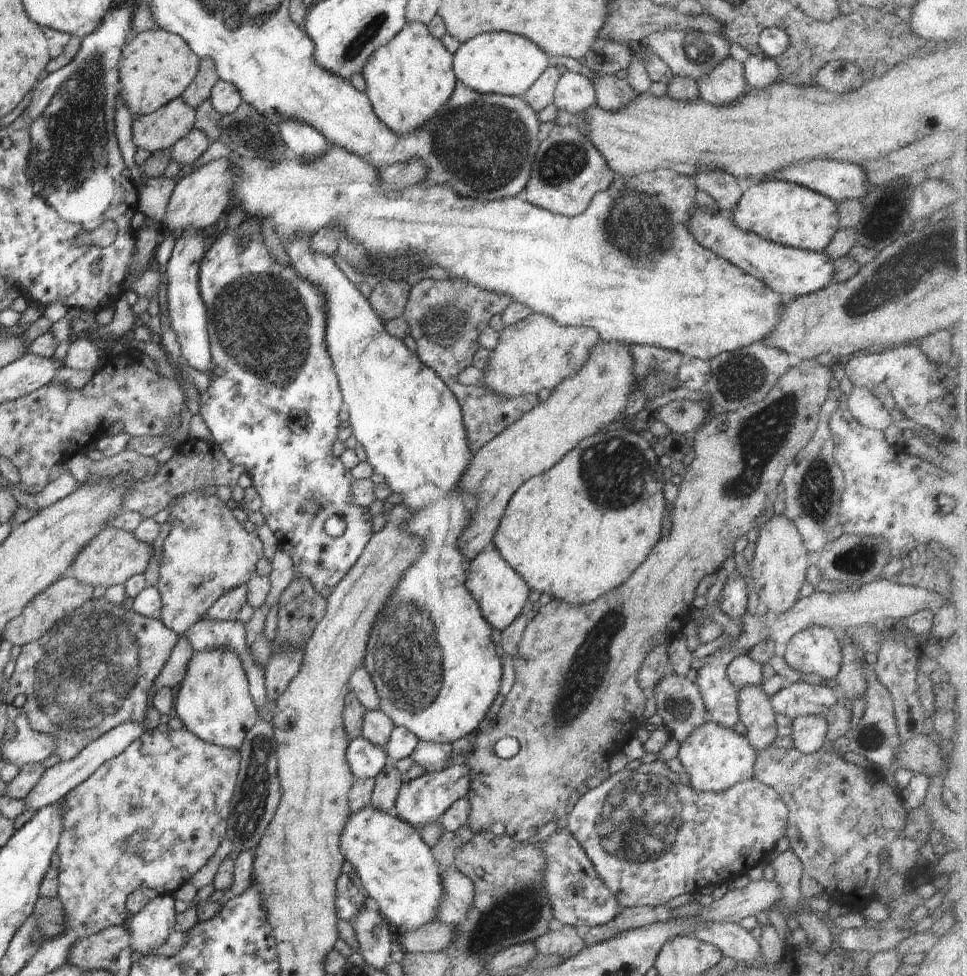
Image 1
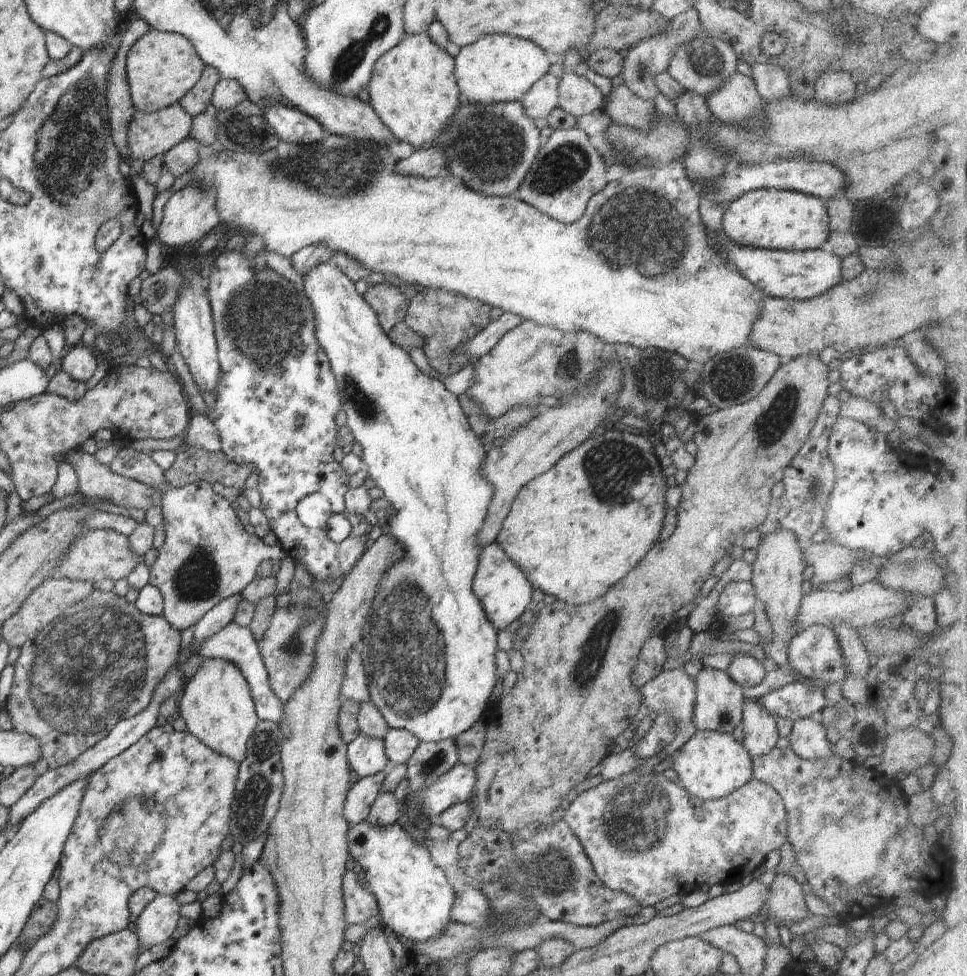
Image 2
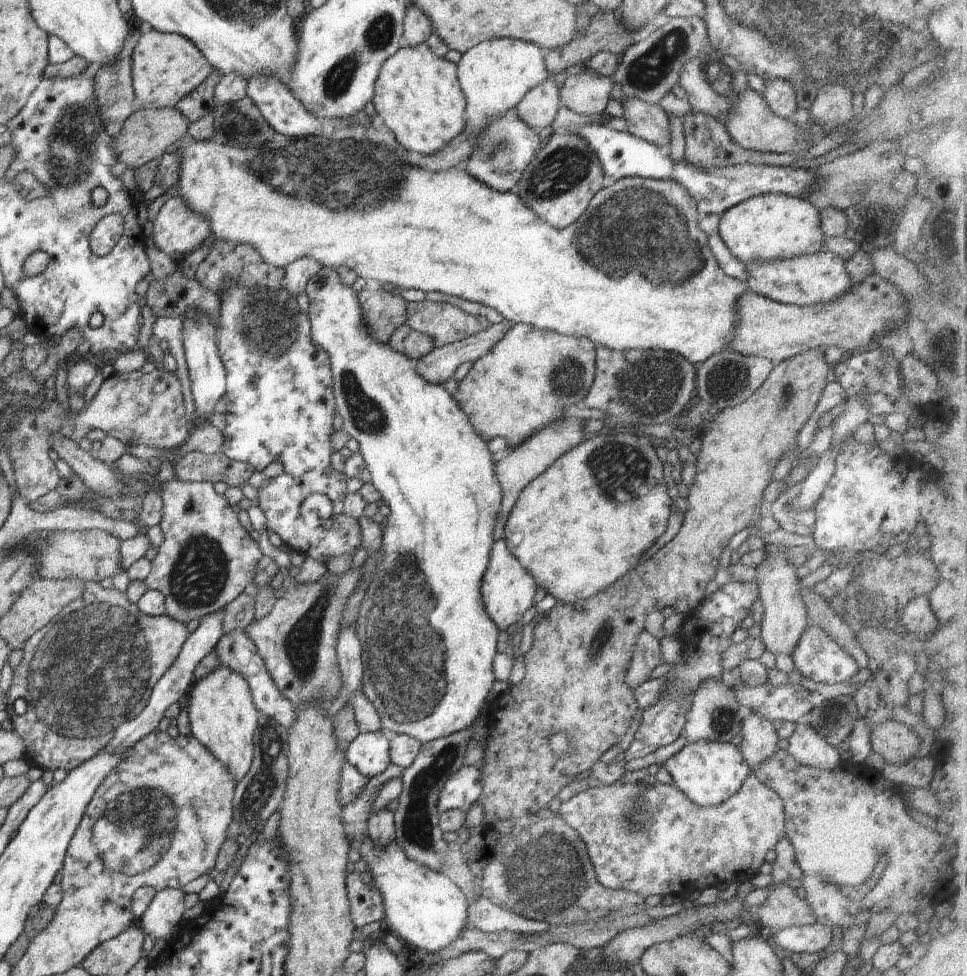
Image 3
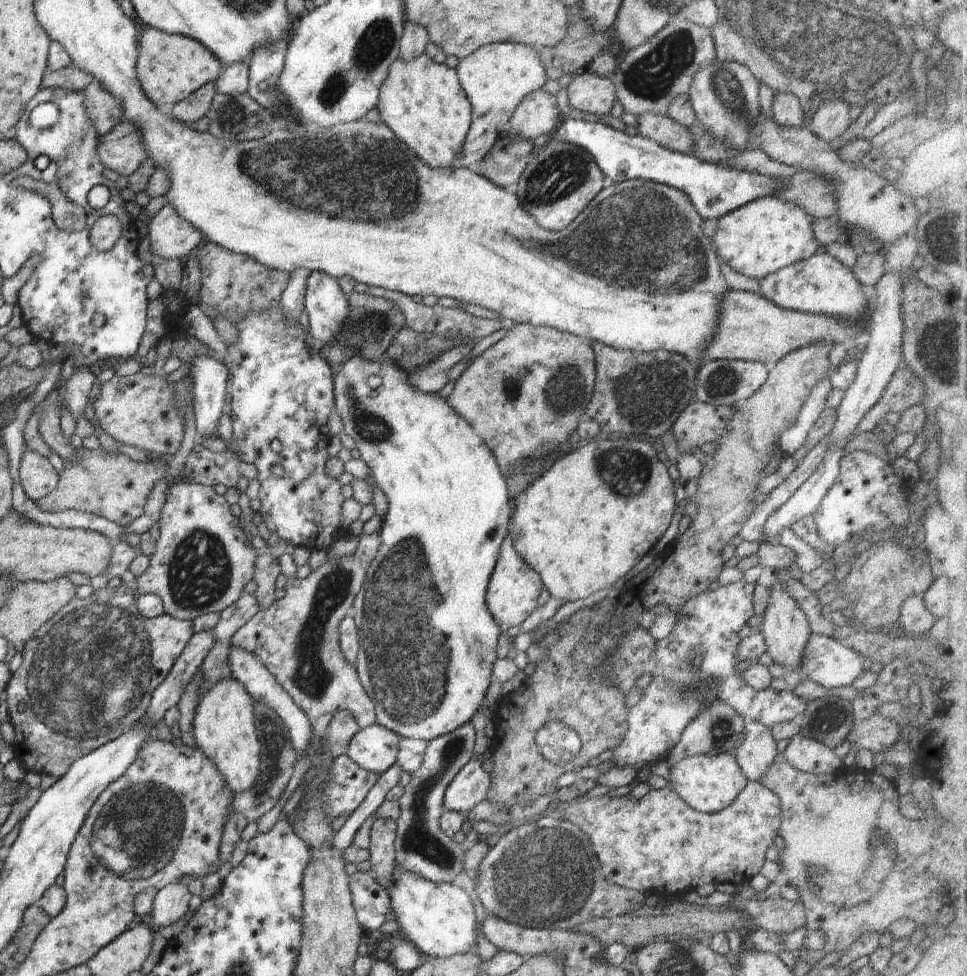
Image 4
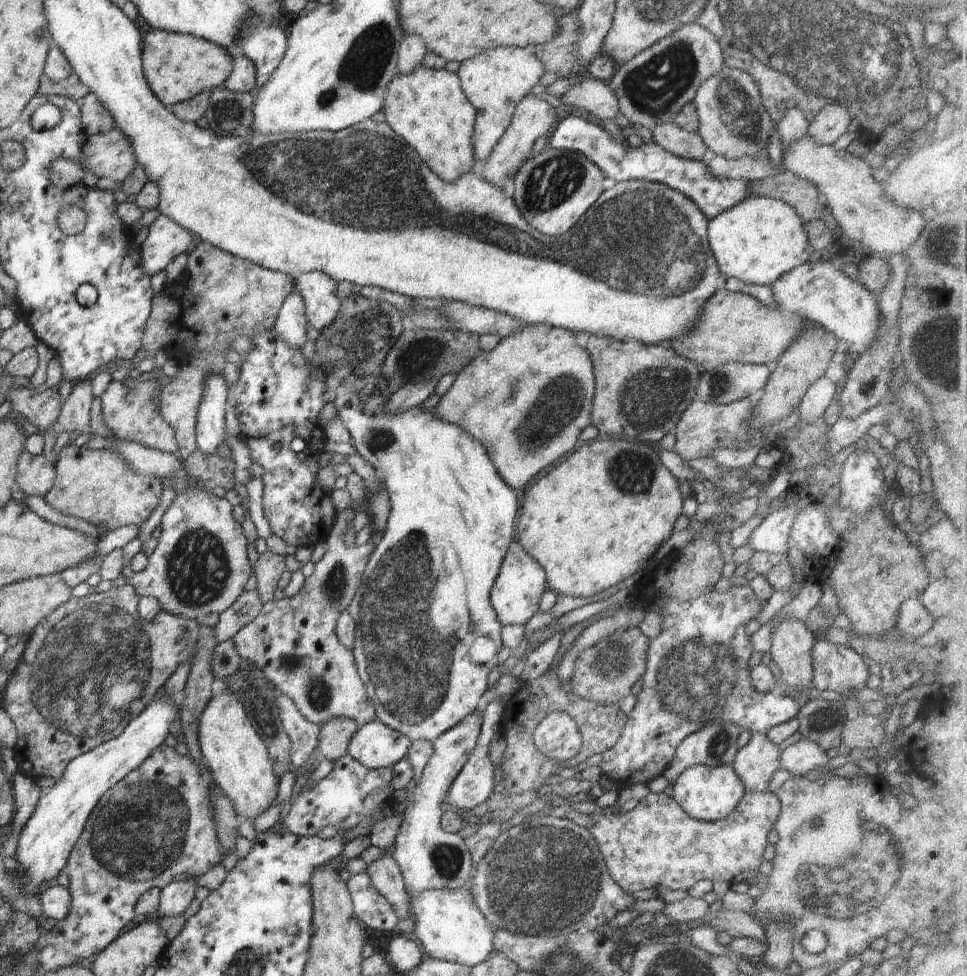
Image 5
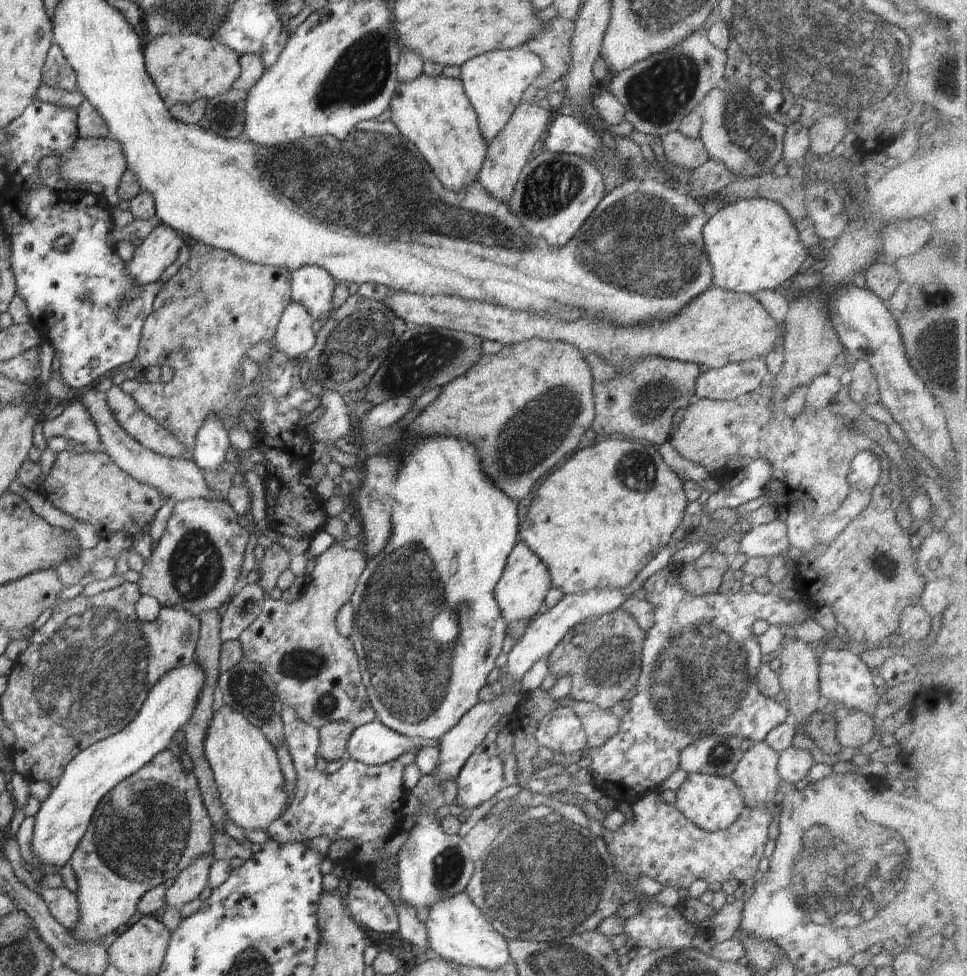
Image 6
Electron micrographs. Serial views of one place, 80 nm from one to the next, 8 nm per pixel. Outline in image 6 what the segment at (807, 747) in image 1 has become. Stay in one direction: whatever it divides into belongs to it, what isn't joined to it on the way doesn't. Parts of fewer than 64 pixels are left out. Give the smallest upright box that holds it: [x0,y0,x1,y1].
[777,745,814,784]

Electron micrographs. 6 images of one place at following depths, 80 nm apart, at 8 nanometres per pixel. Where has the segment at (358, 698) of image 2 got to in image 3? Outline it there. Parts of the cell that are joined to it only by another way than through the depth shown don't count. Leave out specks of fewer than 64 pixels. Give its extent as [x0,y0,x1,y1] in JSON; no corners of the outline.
[328,626,363,716]

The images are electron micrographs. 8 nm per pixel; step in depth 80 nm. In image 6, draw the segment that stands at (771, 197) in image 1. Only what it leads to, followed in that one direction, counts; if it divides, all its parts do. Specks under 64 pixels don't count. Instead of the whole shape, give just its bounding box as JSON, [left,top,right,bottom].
[702,198,808,296]

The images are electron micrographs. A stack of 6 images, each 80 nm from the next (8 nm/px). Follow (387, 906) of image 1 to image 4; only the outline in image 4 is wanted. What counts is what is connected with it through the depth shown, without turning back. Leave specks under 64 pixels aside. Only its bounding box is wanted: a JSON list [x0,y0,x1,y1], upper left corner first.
[389,864,478,958]

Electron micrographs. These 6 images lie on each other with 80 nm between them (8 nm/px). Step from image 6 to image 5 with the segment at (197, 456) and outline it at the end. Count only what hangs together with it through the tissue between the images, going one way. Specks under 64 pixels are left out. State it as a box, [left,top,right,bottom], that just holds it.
[195,375,229,455]

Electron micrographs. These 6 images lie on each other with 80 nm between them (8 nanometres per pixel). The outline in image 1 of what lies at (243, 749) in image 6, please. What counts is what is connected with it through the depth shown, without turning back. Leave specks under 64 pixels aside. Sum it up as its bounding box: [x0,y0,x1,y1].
[174,647,259,750]

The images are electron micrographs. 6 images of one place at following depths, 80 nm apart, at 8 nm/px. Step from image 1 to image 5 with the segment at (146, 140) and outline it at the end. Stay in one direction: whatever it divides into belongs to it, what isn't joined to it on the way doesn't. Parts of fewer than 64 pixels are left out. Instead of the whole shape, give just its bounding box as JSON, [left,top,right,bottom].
[83,128,137,182]

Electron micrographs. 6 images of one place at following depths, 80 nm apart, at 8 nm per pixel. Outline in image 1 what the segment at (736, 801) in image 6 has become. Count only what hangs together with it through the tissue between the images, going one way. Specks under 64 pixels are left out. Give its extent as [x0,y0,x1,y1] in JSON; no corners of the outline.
[678,722,757,792]

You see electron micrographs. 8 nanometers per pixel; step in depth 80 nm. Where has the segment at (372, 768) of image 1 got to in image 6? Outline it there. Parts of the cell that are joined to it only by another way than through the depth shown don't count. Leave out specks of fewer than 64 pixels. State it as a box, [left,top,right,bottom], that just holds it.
[347,720,438,766]

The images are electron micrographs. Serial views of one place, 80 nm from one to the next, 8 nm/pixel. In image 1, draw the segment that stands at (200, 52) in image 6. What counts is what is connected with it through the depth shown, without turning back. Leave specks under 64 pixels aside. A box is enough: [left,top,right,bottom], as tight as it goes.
[119,30,200,118]

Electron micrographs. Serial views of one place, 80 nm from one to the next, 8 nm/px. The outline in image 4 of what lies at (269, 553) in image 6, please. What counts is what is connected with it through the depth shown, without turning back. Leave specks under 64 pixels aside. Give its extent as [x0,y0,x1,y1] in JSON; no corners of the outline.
[255,553,281,611]

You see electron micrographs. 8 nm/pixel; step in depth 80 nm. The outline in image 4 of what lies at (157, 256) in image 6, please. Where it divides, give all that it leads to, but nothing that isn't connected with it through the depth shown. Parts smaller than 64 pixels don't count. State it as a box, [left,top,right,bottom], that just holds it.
[147,203,205,259]

